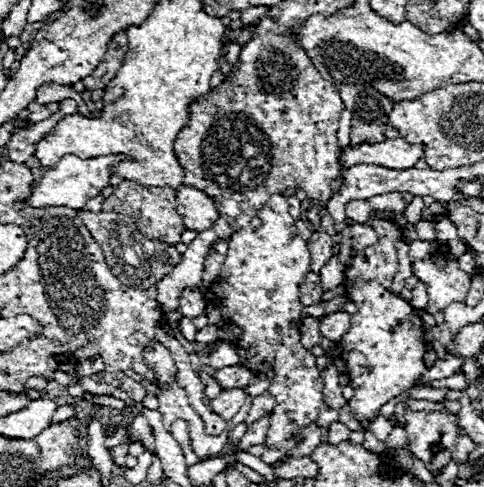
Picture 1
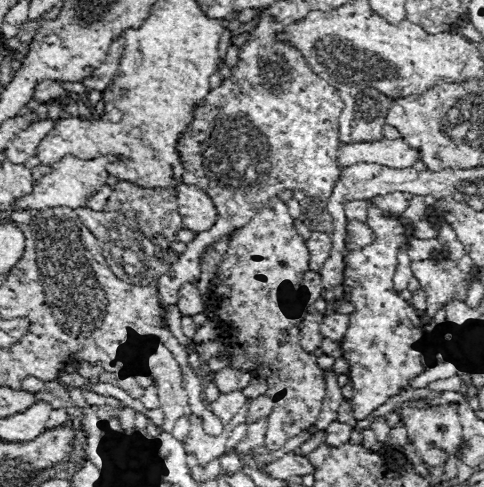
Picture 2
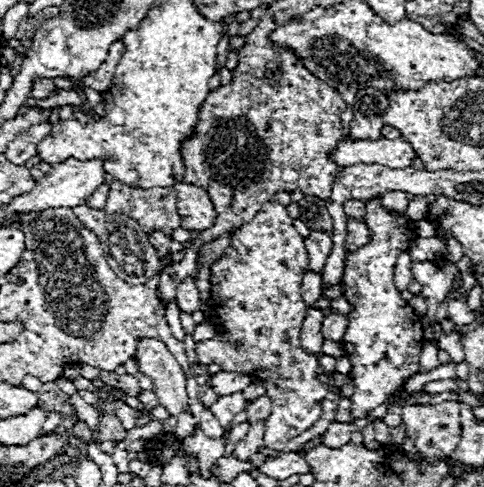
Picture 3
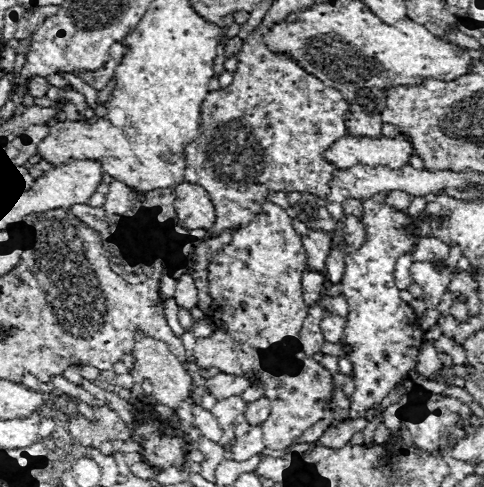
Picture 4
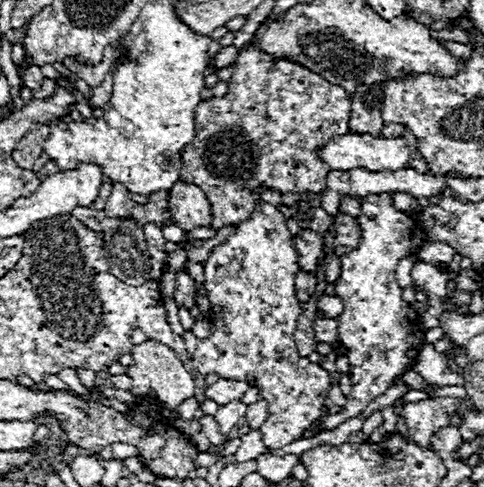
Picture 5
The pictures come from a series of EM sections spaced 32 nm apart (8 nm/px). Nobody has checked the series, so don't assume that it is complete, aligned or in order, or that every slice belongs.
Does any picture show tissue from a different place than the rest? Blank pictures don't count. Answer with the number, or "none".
none

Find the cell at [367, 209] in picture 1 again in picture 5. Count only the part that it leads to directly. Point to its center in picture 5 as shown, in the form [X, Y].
[352, 207]

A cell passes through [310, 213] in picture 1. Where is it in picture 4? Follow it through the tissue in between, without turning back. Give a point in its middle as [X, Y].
[311, 210]

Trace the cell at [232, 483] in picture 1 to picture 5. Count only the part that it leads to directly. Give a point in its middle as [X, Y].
[257, 486]

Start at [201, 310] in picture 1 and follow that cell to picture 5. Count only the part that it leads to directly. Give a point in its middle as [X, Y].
[185, 285]

